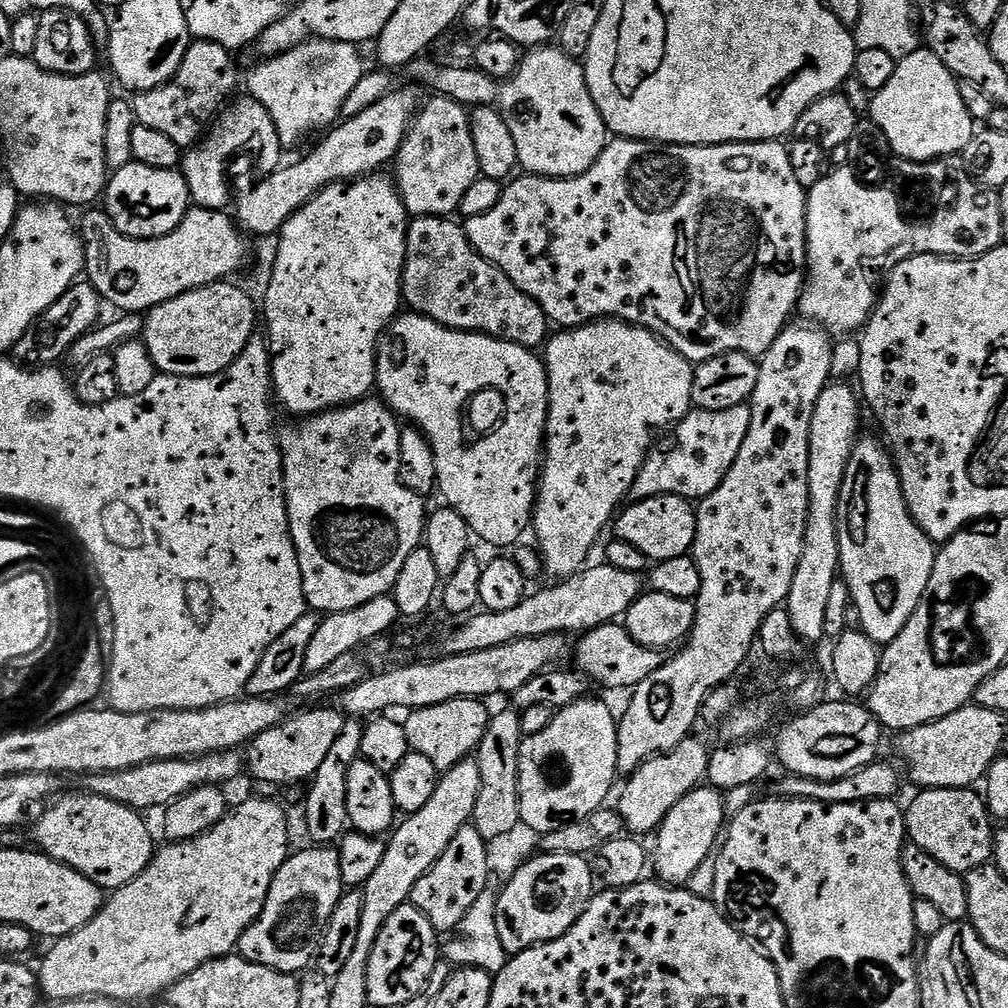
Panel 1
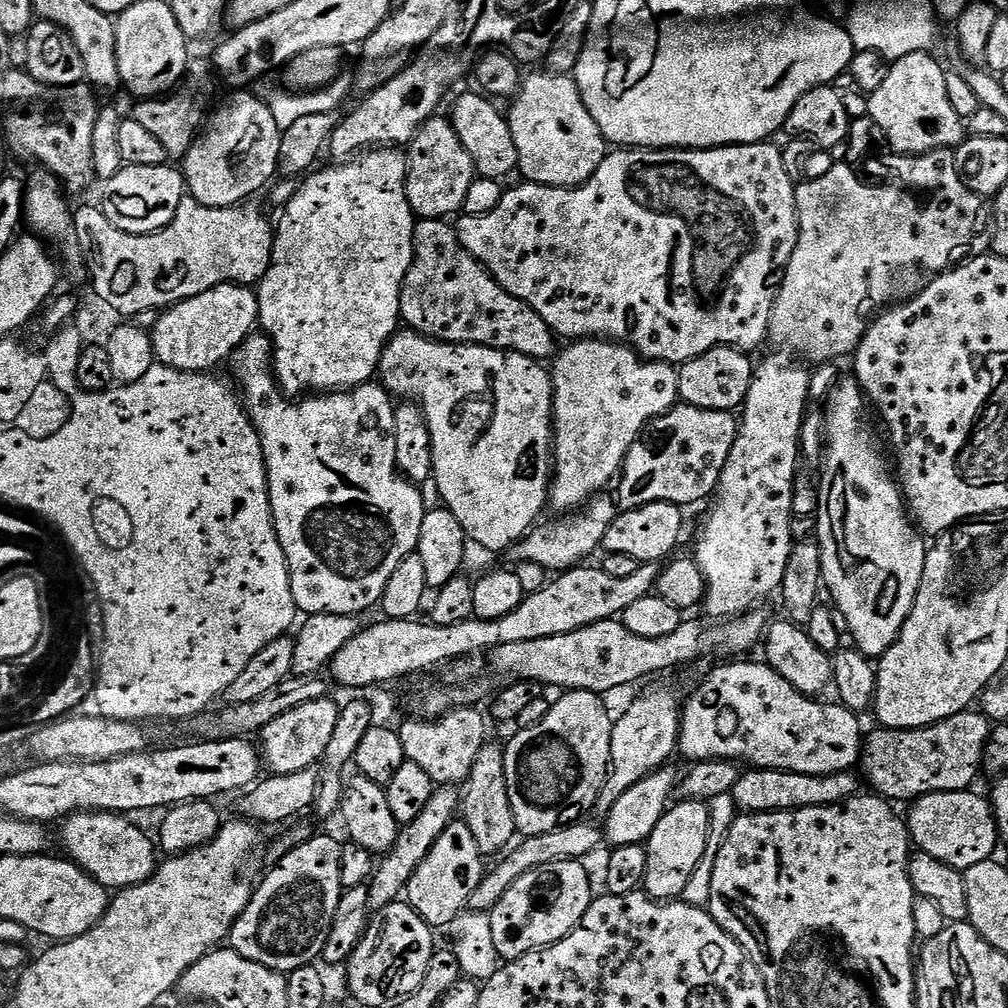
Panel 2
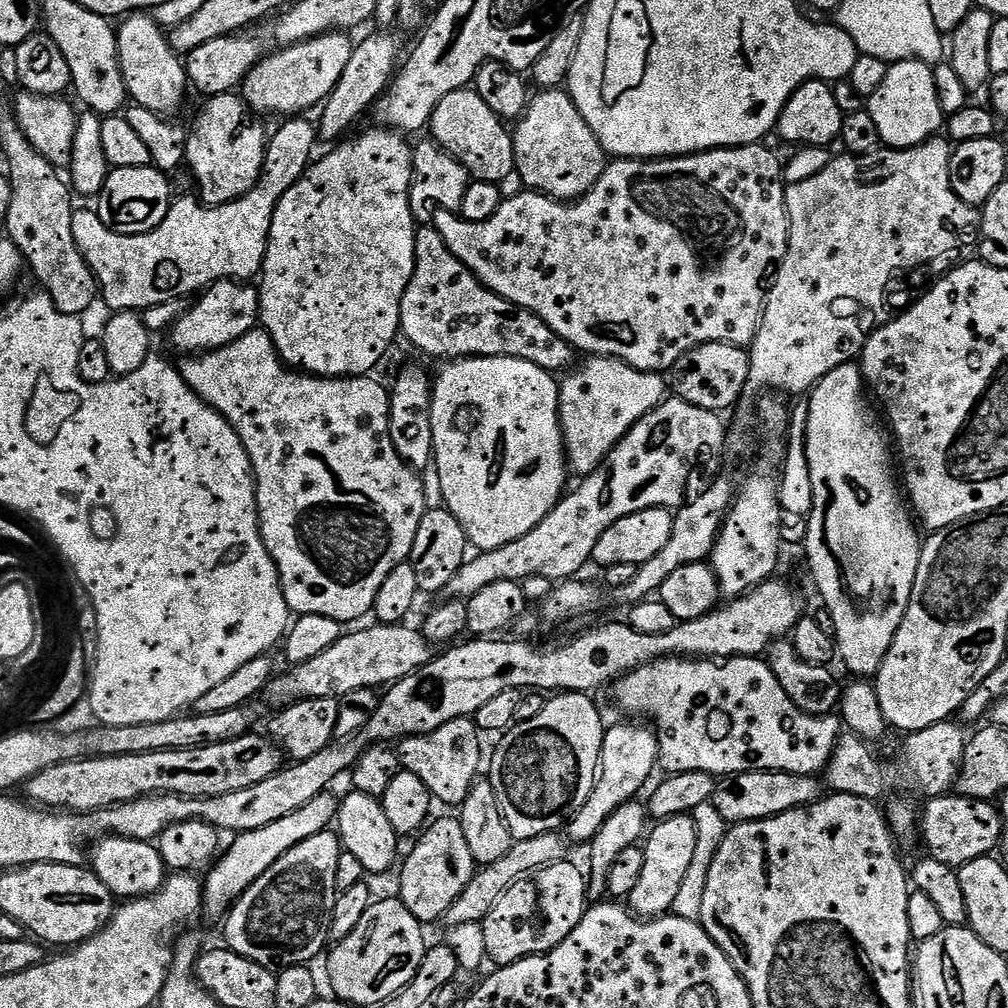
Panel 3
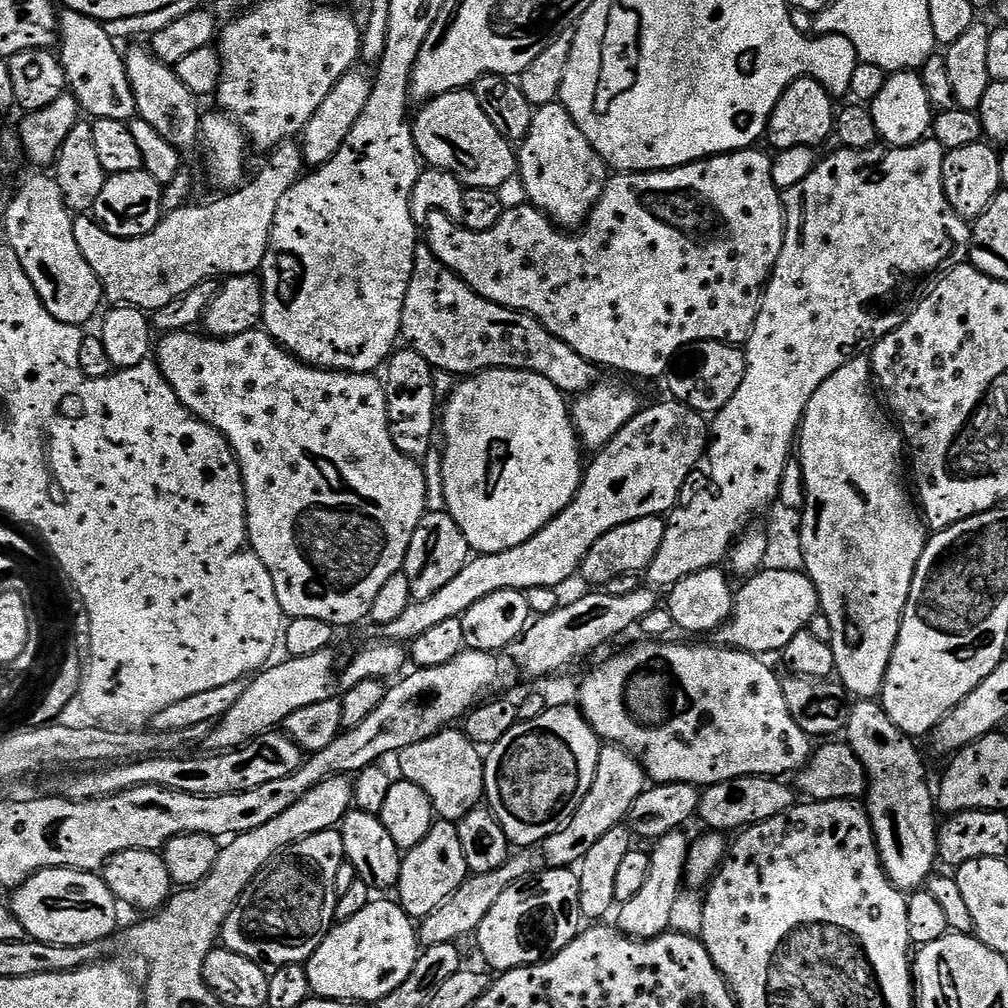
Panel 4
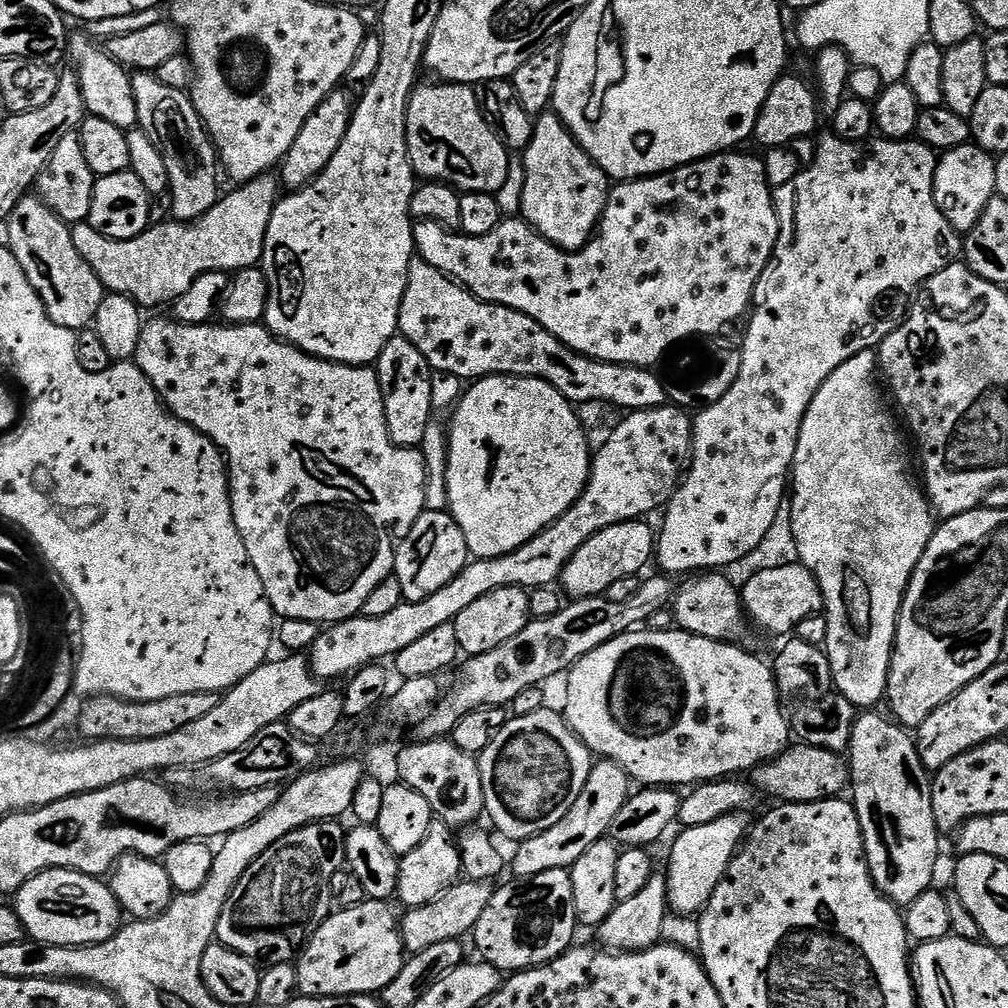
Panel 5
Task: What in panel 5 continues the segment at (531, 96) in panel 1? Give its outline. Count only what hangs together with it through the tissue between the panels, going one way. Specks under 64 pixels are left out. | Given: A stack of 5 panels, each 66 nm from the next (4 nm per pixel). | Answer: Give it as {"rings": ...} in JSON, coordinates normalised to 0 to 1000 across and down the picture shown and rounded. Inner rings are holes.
{"rings":[[[545,109],[530,119],[528,136],[518,152],[522,185],[518,192],[516,210],[536,234],[561,250],[578,246],[594,227],[595,217],[603,203],[605,180],[573,145],[563,126]]]}

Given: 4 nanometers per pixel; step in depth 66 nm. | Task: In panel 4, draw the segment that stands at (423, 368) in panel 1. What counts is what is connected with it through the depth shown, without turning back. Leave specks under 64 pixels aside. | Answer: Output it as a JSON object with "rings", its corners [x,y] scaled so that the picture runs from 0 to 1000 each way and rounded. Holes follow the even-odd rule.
{"rings":[[[487,365],[481,369],[473,369],[455,378],[456,381],[448,389],[444,402],[438,405],[438,437],[440,433],[440,444],[438,443],[438,459],[440,462],[440,502],[444,511],[454,518],[454,526],[462,534],[465,545],[472,550],[494,550],[498,546],[506,546],[510,542],[518,542],[534,526],[538,526],[571,493],[577,475],[577,460],[575,464],[575,448],[577,441],[573,436],[570,421],[567,420],[565,401],[561,390],[555,389],[542,375],[538,375],[532,369],[523,369],[513,365]]]}

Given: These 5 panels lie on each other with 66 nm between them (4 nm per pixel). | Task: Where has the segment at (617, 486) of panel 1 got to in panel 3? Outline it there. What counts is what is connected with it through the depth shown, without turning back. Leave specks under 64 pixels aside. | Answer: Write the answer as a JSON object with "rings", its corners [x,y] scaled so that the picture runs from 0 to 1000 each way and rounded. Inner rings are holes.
{"rings":[[[588,353],[580,358],[572,369],[564,368],[556,381],[556,427],[560,431],[562,455],[566,467],[570,471],[572,468],[572,473],[575,474],[592,467],[603,455],[603,451],[617,438],[619,432],[634,417],[641,415],[641,411],[655,404],[665,389],[664,382],[663,385],[659,382],[660,374],[656,370],[634,369],[629,363],[607,353]]]}

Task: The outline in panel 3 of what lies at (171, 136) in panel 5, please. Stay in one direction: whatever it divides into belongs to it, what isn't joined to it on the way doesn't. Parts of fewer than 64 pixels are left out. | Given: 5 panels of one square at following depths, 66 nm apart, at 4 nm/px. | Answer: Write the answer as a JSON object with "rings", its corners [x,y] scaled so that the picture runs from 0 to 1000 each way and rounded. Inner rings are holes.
{"rings":[[[131,14],[122,21],[123,25],[118,25],[115,38],[115,50],[119,53],[119,68],[121,77],[125,81],[125,89],[130,102],[136,107],[144,107],[153,113],[167,117],[183,103],[183,94],[188,91],[187,81],[187,68],[180,53],[171,49],[171,43],[167,41],[164,29],[159,27],[151,14]]]}

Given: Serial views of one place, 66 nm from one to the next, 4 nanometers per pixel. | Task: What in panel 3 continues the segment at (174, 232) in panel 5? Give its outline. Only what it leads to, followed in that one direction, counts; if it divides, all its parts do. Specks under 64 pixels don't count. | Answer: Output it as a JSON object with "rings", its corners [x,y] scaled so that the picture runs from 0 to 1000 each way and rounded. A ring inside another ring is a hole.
{"rings":[[[286,117],[274,132],[269,132],[265,140],[261,174],[257,182],[251,185],[237,198],[228,199],[222,203],[207,205],[199,200],[193,193],[180,194],[172,197],[171,206],[165,212],[161,224],[149,228],[145,232],[117,232],[105,220],[101,220],[98,209],[87,206],[72,209],[71,231],[73,240],[81,252],[81,256],[89,264],[89,268],[95,274],[98,293],[101,298],[111,305],[112,311],[135,310],[149,304],[157,304],[161,300],[170,298],[182,298],[193,295],[216,282],[220,278],[233,278],[246,280],[259,273],[266,247],[268,236],[268,224],[272,216],[272,208],[276,200],[302,176],[308,164],[311,162],[310,150],[315,144],[315,127],[306,117]]]}

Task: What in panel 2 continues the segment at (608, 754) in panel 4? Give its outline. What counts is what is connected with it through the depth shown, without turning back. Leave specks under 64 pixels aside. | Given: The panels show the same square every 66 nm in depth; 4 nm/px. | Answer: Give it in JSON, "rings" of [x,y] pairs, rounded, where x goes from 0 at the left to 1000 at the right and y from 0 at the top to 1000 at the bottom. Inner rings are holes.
{"rings":[[[647,683],[639,687],[616,710],[610,711],[605,732],[607,756],[603,774],[595,785],[593,802],[601,808],[634,774],[641,772],[664,757],[667,746],[672,745],[675,736],[676,691],[671,691],[663,683]]]}

